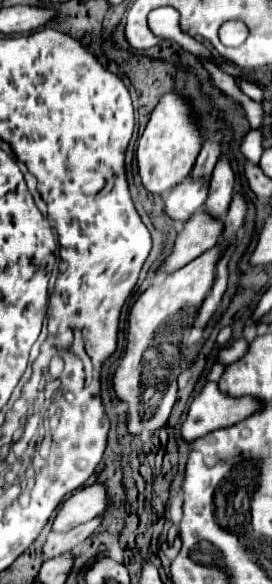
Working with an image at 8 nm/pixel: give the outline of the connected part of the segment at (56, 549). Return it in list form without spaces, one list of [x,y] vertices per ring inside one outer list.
[[[100,517],[88,521],[88,523],[82,523],[78,527],[74,527],[72,531],[66,531],[66,533],[50,533],[46,537],[46,541],[42,543],[42,555],[44,559],[52,559],[52,557],[58,557],[58,555],[64,555],[64,553],[70,553],[78,543],[82,543],[86,537],[90,537],[98,525],[100,525]]]

